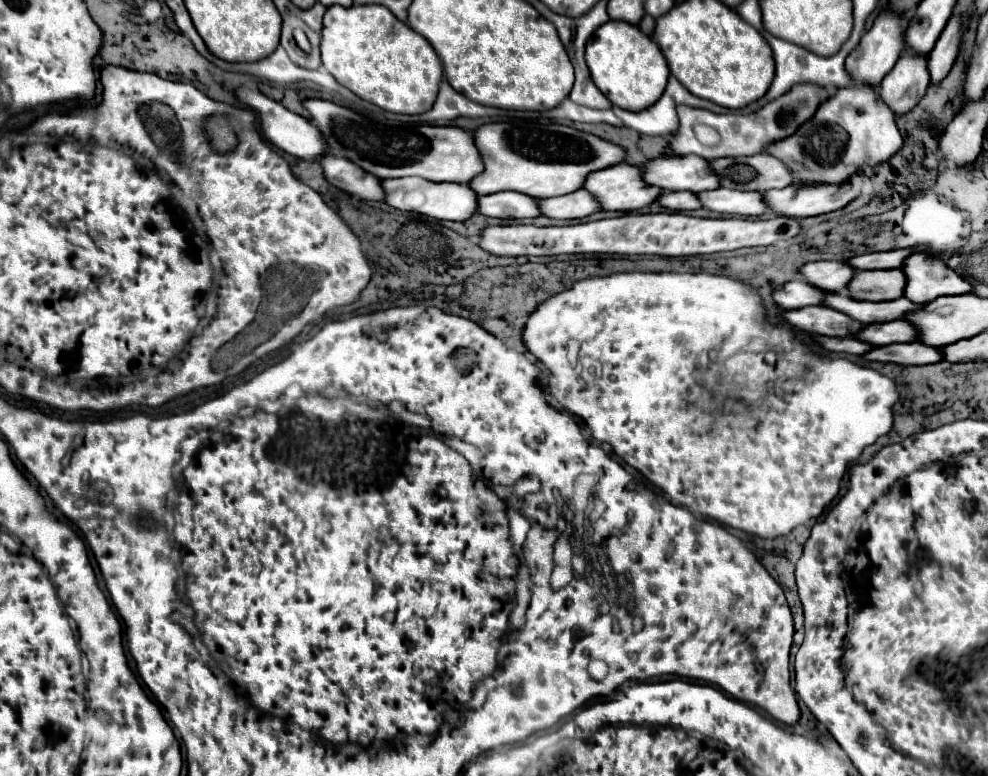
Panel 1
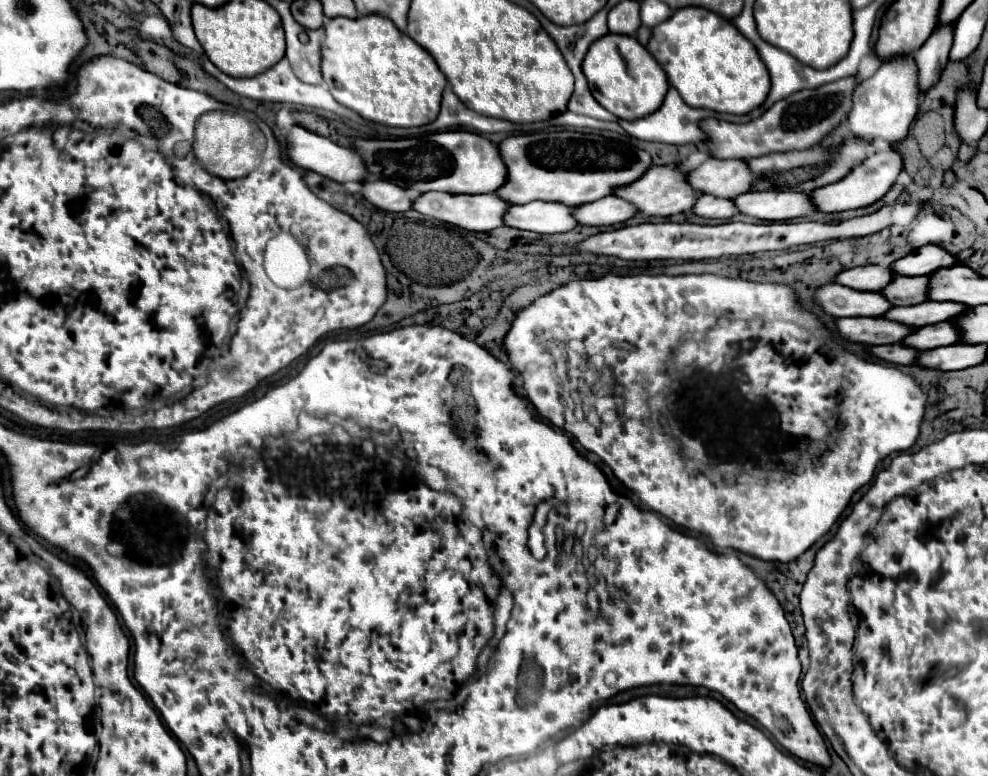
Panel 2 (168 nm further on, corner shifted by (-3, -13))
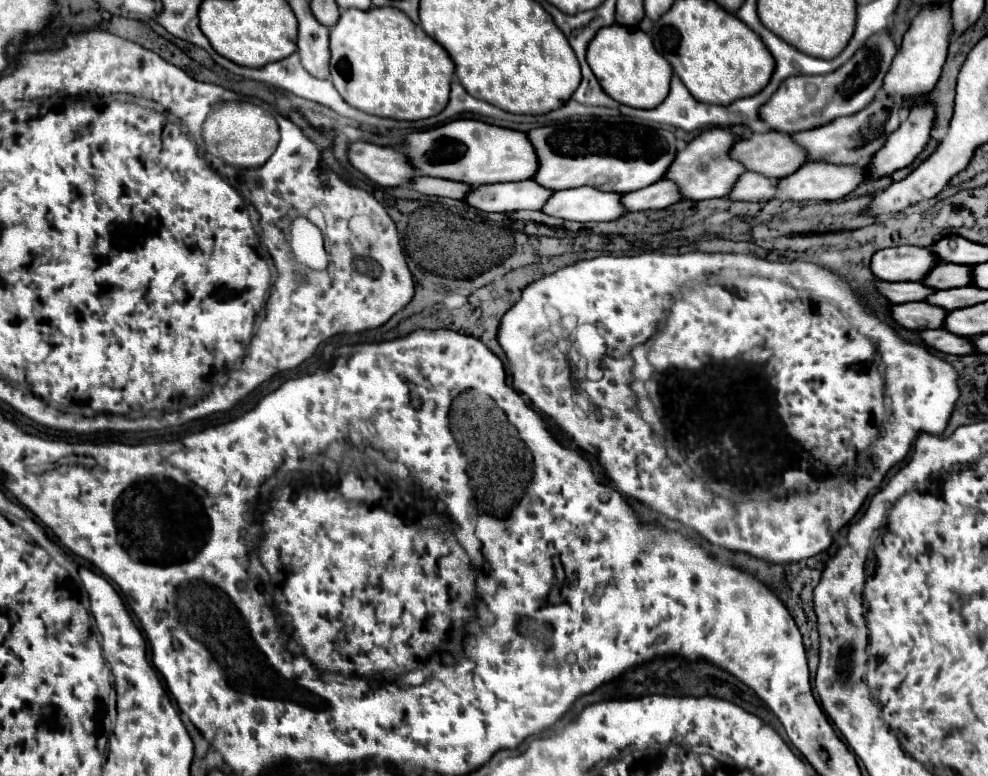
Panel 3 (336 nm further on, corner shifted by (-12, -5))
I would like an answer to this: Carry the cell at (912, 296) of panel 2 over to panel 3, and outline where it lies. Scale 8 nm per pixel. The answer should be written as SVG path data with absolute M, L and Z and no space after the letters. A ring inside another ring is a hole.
M938 262L920 282L932 290L948 290L958 286L968 286L972 278L972 268L960 266L960 264L944 264Z

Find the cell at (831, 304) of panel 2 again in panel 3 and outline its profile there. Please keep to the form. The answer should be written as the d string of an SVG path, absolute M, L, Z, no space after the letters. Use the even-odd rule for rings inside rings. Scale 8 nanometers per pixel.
M874 282L878 294L886 298L892 304L906 304L924 300L928 294L932 294L930 288L926 288L920 282Z

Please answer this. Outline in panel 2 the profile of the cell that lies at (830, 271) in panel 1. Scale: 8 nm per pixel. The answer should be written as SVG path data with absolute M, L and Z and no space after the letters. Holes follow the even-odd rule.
M859 266L845 270L837 276L837 282L855 290L869 290L869 292L879 292L883 290L889 282L893 280L891 270L885 266Z

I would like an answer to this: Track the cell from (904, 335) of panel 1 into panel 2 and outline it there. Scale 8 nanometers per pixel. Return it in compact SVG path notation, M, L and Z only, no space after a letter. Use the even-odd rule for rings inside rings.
M939 322L939 324L917 328L917 332L913 332L903 340L903 344L913 346L917 350L933 350L957 342L959 342L959 328L955 328L953 322Z

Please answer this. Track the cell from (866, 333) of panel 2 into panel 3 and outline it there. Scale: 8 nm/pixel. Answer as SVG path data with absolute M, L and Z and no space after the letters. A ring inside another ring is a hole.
M908 302L890 306L890 316L896 324L906 330L926 330L926 328L942 328L946 312L940 308L932 308L924 302Z

